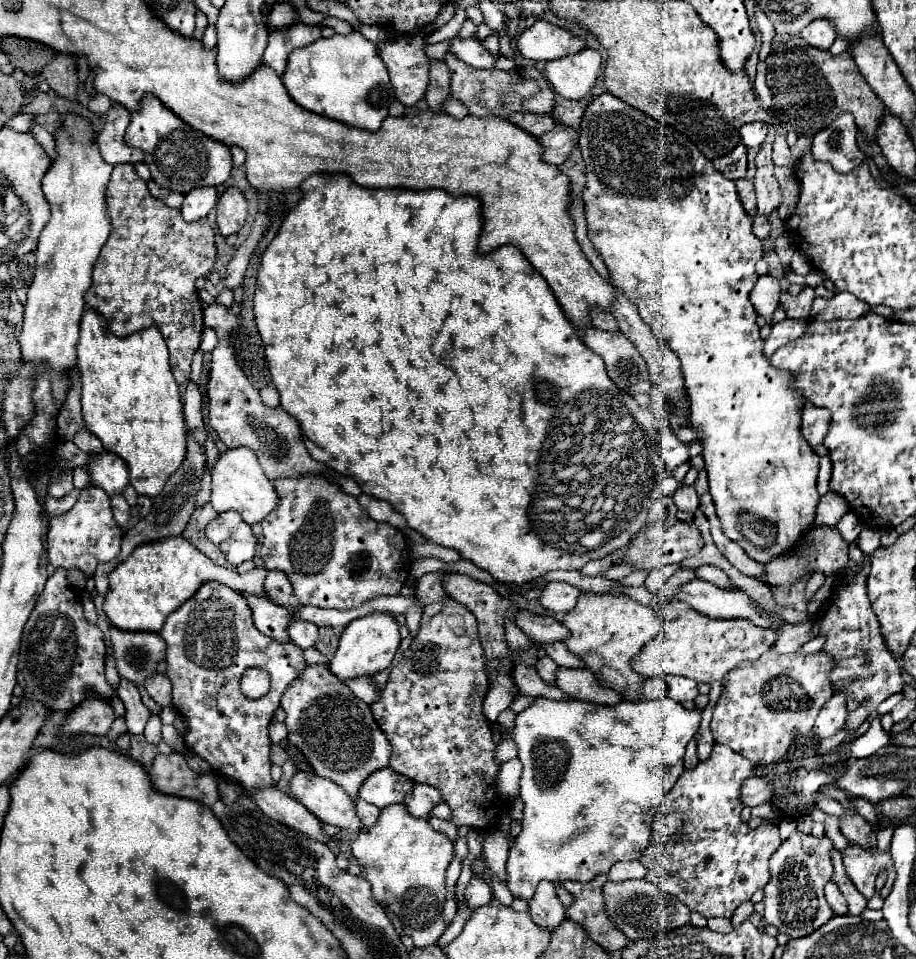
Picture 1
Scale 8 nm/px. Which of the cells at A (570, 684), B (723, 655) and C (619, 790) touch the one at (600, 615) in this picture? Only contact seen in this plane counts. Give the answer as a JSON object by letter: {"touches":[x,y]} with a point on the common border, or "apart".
{"A":{"touches":[600,682]},"B":{"touches":[643,647]},"C":{"touches":[629,699]}}

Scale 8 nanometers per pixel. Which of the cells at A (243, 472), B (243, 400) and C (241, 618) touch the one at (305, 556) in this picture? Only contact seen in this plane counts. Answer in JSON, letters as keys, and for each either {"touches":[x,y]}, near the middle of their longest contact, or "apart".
{"A":{"touches":[276,504]},"B":{"touches":[297,476]},"C":"apart"}

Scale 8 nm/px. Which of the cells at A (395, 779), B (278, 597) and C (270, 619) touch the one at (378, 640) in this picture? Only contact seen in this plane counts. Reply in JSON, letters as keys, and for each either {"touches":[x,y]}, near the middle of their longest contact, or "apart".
{"A":"apart","B":"apart","C":"apart"}

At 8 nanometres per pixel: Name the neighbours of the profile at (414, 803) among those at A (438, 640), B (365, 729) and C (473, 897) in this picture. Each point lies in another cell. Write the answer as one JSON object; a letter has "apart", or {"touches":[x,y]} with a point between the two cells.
{"A":{"touches":[431,785]},"B":"apart","C":"apart"}

